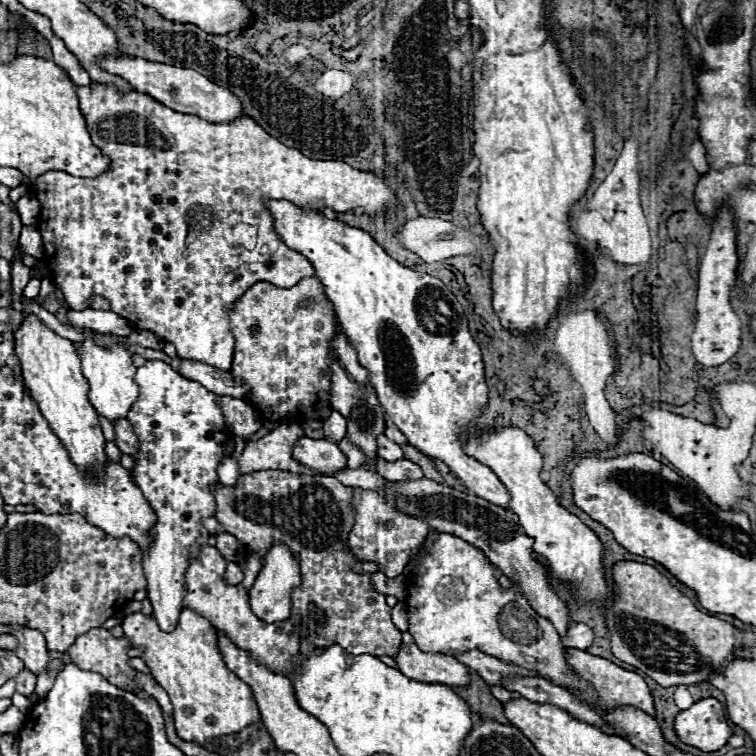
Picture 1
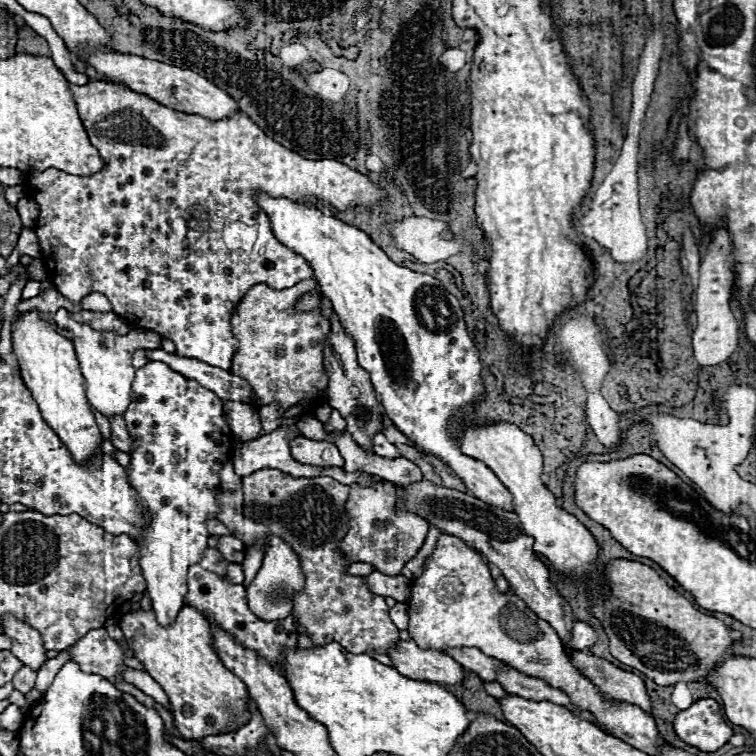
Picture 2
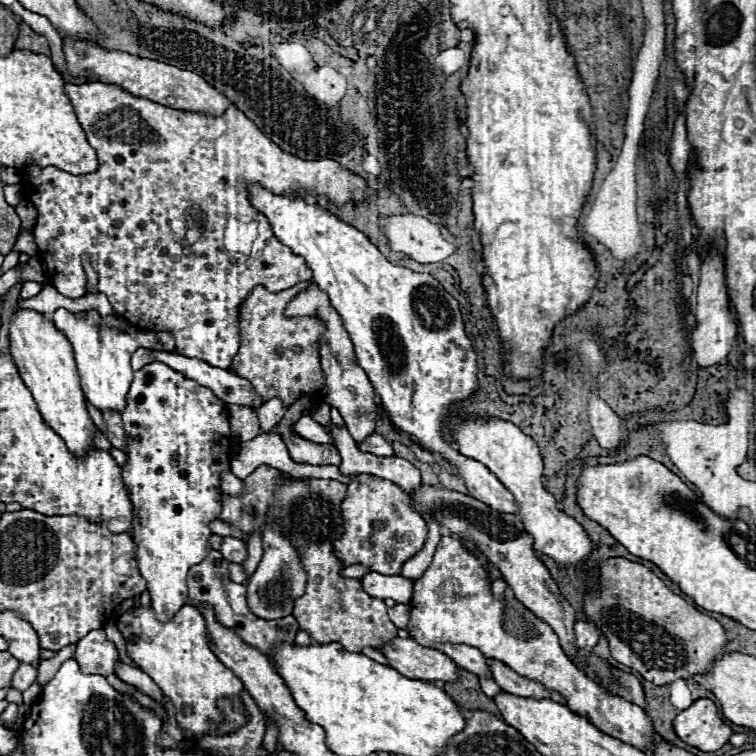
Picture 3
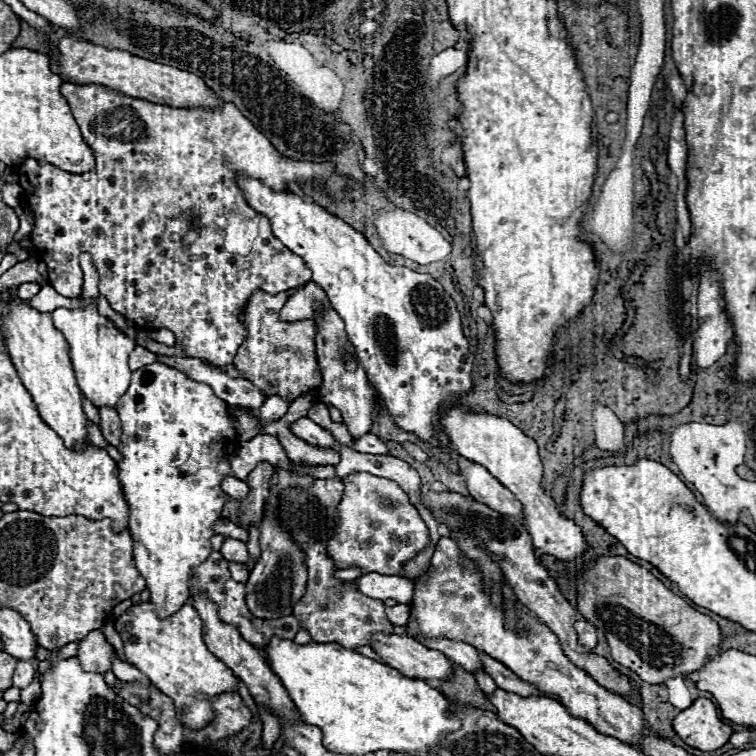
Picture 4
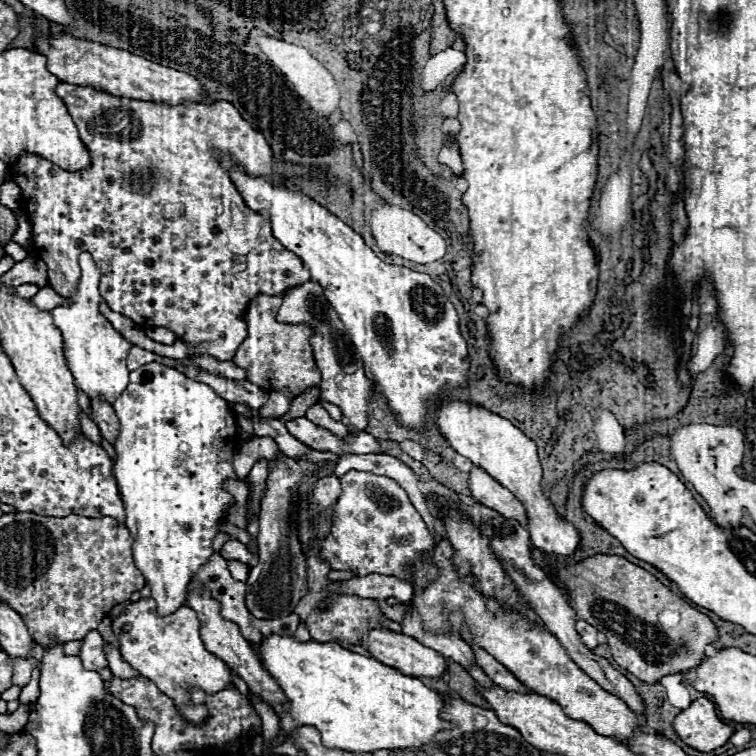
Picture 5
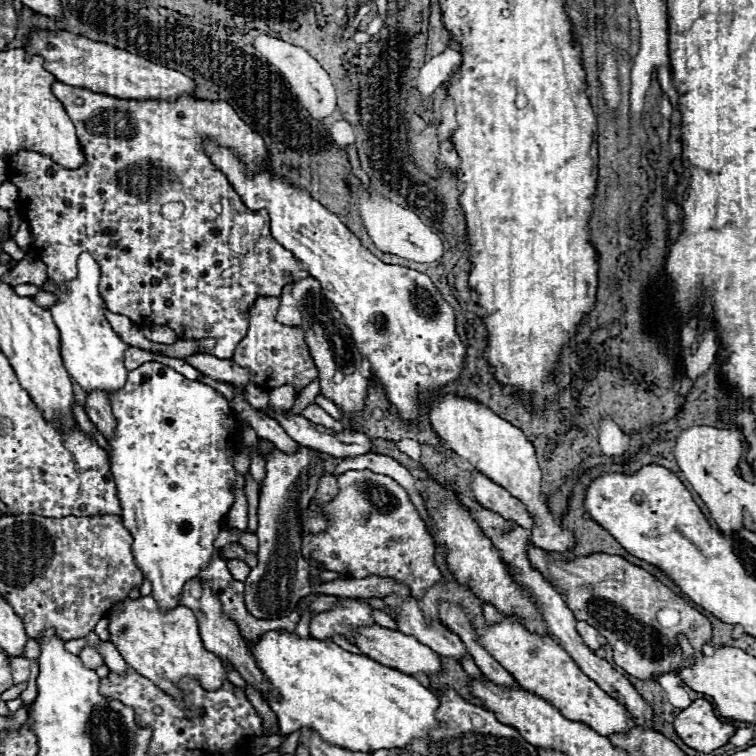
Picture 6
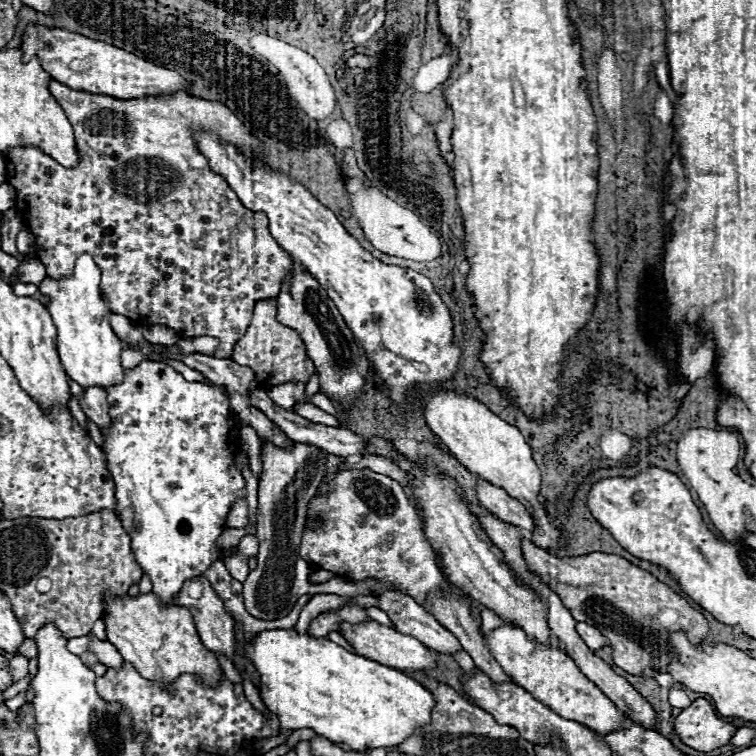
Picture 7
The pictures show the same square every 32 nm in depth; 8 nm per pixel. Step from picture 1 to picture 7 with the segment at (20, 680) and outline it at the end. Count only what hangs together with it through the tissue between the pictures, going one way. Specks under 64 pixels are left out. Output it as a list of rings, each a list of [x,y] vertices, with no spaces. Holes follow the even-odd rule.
[[[14,654],[10,658],[10,674],[14,680],[20,680],[28,674],[28,658],[22,654]]]

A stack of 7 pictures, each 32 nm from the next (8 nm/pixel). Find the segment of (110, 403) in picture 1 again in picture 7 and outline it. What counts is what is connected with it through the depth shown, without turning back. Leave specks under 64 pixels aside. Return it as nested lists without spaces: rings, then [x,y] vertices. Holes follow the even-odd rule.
[[[82,254],[76,260],[74,272],[70,276],[62,276],[58,280],[46,276],[38,284],[38,294],[46,296],[48,300],[46,310],[50,312],[52,322],[56,326],[56,350],[66,374],[80,386],[108,388],[120,384],[124,378],[120,354],[124,348],[110,328],[110,308],[106,304],[106,298],[102,296],[100,270],[94,264],[92,256]]]

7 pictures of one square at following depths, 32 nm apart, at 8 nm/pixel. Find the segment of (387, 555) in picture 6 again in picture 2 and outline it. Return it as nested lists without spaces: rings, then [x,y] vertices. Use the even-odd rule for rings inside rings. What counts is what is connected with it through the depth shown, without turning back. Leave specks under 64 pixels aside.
[[[374,482],[372,486],[350,486],[350,496],[346,500],[346,514],[350,516],[350,528],[344,540],[338,542],[338,550],[352,562],[372,564],[374,570],[386,576],[398,576],[402,566],[422,548],[428,522],[420,516],[414,516],[402,500],[402,490],[392,482]]]

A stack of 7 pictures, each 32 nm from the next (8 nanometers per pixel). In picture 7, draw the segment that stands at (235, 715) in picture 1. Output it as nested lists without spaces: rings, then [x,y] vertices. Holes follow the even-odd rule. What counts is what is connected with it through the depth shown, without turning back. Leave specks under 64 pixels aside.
[[[152,592],[150,594],[138,594],[138,596],[104,596],[104,604],[106,604],[106,608],[102,612],[102,620],[106,624],[108,642],[112,642],[118,648],[118,652],[122,654],[122,658],[126,662],[130,662],[142,676],[146,676],[148,680],[160,682],[162,686],[168,686],[180,674],[198,674],[208,684],[218,684],[218,680],[222,676],[220,664],[218,664],[216,656],[202,646],[202,642],[196,634],[194,620],[186,608],[164,606],[158,600],[158,596],[154,596]]]

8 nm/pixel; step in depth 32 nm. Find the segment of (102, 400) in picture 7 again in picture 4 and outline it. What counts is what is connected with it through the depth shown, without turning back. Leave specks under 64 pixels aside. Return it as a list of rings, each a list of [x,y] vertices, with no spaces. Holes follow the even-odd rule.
[[[96,406],[96,408],[98,408],[98,416],[100,416],[102,436],[104,436],[112,446],[118,446],[118,444],[120,444],[122,428],[120,428],[120,418],[118,418],[116,410],[114,410],[114,408],[106,408],[106,406]]]

